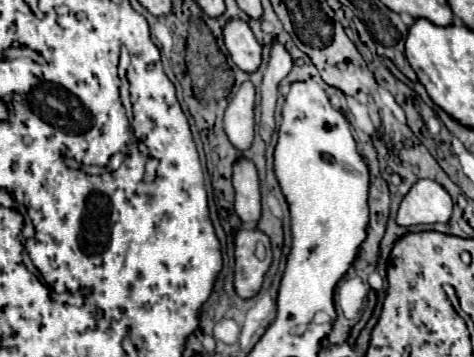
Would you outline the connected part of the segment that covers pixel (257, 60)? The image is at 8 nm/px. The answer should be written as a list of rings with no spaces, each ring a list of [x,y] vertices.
[[[231,20],[223,30],[225,46],[233,62],[247,74],[253,74],[261,66],[261,44],[255,40],[251,28],[241,20]]]

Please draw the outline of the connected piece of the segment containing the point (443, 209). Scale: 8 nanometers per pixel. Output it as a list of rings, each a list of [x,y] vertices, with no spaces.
[[[419,180],[403,198],[397,214],[399,226],[417,224],[447,224],[451,218],[451,196],[433,180]]]

